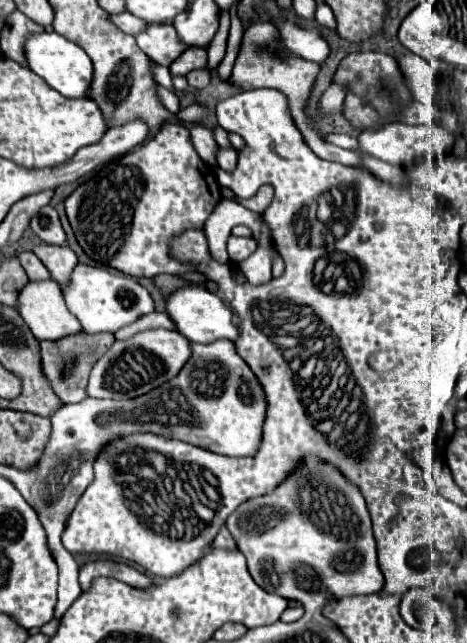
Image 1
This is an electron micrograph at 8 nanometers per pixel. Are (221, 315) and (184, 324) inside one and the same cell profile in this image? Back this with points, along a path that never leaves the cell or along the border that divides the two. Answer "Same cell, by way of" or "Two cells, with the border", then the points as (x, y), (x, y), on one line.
Same cell, by way of (202, 323)

